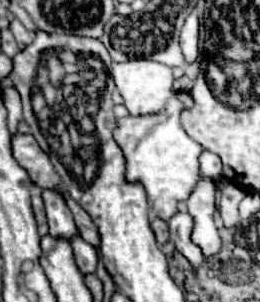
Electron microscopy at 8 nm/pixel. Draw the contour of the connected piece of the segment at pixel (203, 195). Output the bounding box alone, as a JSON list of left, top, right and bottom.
[187,177,221,257]

